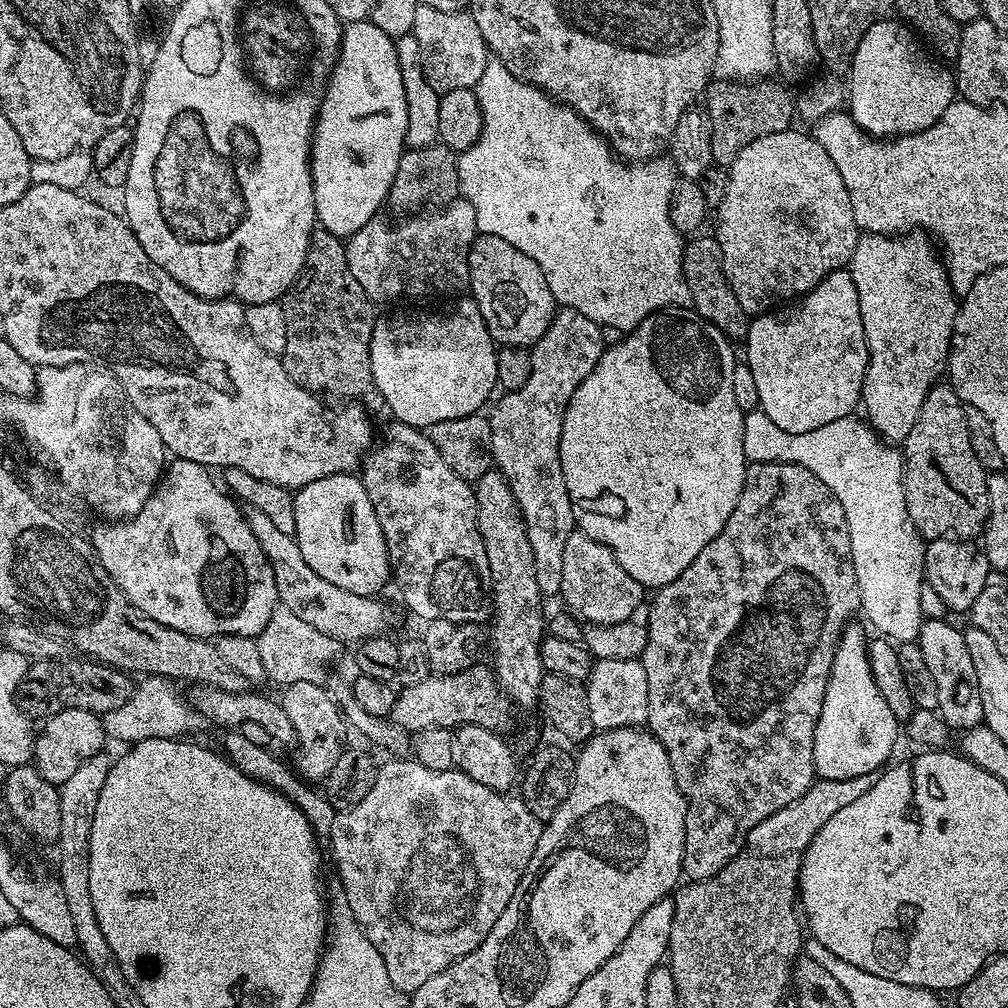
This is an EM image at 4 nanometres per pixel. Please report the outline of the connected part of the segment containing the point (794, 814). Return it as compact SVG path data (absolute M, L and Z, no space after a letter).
M871 772L846 780L817 779L812 788L806 790L806 794L802 794L802 798L798 798L798 802L770 814L770 818L758 822L758 826L754 826L754 830L750 830L746 841L747 851L766 858L800 856L810 846L814 834L818 834L818 830L822 830L822 826L826 826L826 822L830 822L830 818L834 818L834 814L838 814L838 810L843 810L845 806L850 806L850 802L862 798L862 794L866 794L866 790L870 790L870 786L874 786L876 778L877 773Z

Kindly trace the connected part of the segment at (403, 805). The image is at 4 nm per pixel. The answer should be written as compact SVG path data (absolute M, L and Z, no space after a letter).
M388 758L385 764L381 763L377 767L376 781L370 794L366 794L362 802L337 811L332 824L328 827L326 839L332 847L332 860L340 871L339 882L346 890L346 902L350 910L354 910L354 918L358 926L366 934L366 938L374 942L374 950L382 954L382 962L386 962L386 974L390 974L390 982L394 982L399 992L405 994L416 992L418 986L422 986L422 982L430 982L434 974L446 970L446 966L470 954L482 943L486 934L494 930L494 922L498 922L502 910L506 910L510 898L514 898L514 890L518 890L518 882L526 866L530 866L530 858L534 858L541 827L540 820L530 814L519 795L490 790L490 786L482 786L482 782L474 782L474 778L459 770L435 772L422 766L415 758Z

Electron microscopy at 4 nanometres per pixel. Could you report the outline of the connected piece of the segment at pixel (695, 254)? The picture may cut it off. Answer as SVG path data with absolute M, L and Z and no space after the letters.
M700 234L689 239L692 241L689 244L687 241L682 248L682 274L686 286L690 286L691 307L694 309L695 315L722 329L729 340L733 342L743 341L748 334L750 317L747 312L742 310L742 306L726 278L722 250L718 246L715 235L704 235Z

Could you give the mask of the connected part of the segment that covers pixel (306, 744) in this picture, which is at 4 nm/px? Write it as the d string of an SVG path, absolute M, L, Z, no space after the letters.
M307 680L306 682L294 682L287 685L283 689L284 696L279 697L282 710L286 710L286 715L290 718L290 722L296 731L294 741L295 747L300 747L300 753L294 759L294 768L299 775L303 776L309 782L322 782L330 774L330 770L334 770L334 762L338 762L340 753L345 751L344 744L344 728L346 729L346 721L344 713L339 703L332 701L332 696L326 689L315 680Z

